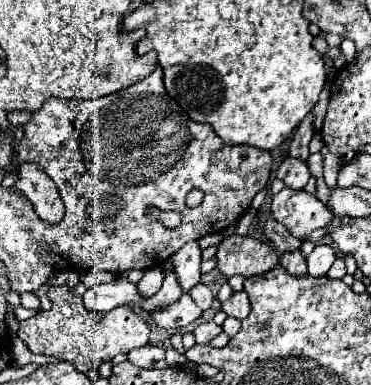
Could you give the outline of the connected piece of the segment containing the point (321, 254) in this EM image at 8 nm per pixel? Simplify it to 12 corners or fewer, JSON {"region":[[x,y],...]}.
{"region":[[317,244],[307,258],[307,272],[327,275],[337,256],[327,244]]}

